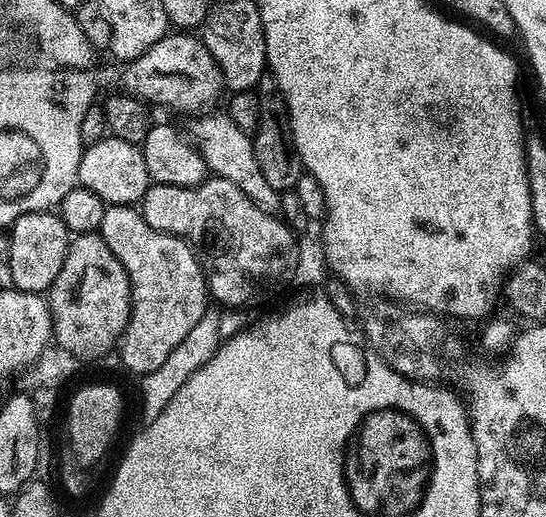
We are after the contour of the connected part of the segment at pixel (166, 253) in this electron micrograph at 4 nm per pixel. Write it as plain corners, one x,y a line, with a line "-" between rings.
110,205
100,228
102,240
124,265
130,282
130,320
120,340
122,363
136,377
160,368
208,308
208,288
199,256
185,239
152,229
134,205

